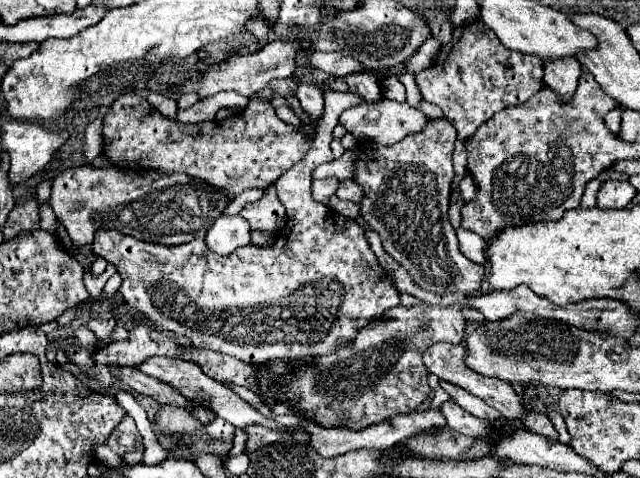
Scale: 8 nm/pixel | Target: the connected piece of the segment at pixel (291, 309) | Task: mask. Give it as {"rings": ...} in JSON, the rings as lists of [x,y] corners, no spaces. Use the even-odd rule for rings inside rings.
{"rings":[[[324,90],[324,118],[322,118],[322,126],[318,126],[316,130],[316,136],[314,136],[314,142],[310,142],[310,150],[304,154],[302,162],[298,162],[296,166],[292,166],[286,174],[282,174],[276,182],[274,182],[274,188],[278,192],[278,198],[280,202],[284,204],[286,208],[287,222],[280,234],[280,238],[276,240],[276,244],[272,248],[260,248],[260,246],[254,246],[254,244],[248,244],[248,246],[242,246],[242,248],[236,248],[232,254],[228,256],[220,256],[220,254],[214,254],[208,250],[206,242],[204,240],[192,240],[188,244],[182,244],[182,246],[162,246],[162,244],[148,244],[148,242],[140,242],[132,236],[126,236],[126,234],[120,234],[120,232],[96,232],[96,238],[94,238],[94,244],[92,244],[92,250],[94,254],[106,258],[108,262],[112,262],[118,270],[118,274],[122,276],[122,286],[120,286],[120,294],[122,298],[126,300],[128,306],[132,306],[134,310],[146,314],[158,328],[162,330],[168,330],[168,332],[174,332],[176,336],[186,336],[194,348],[208,348],[208,350],[216,350],[216,352],[222,352],[222,354],[228,354],[228,356],[236,356],[236,358],[242,358],[244,362],[266,362],[266,360],[276,360],[276,358],[306,358],[306,356],[324,356],[324,354],[332,354],[336,352],[342,344],[354,340],[354,336],[358,334],[358,330],[362,330],[364,326],[368,326],[372,322],[374,316],[380,316],[384,310],[392,308],[392,306],[398,306],[400,304],[400,294],[392,282],[390,276],[386,276],[386,272],[382,270],[382,266],[378,264],[374,252],[370,250],[370,244],[366,242],[366,236],[364,236],[364,230],[352,220],[352,218],[344,218],[340,214],[336,214],[334,210],[326,208],[324,204],[316,202],[312,198],[312,172],[316,166],[324,164],[324,162],[332,162],[334,156],[332,156],[332,150],[330,150],[330,142],[332,142],[332,132],[334,132],[334,126],[338,124],[338,118],[340,114],[346,110],[346,108],[352,108],[352,106],[358,106],[362,100],[352,94],[352,92],[332,92],[332,90]]]}

